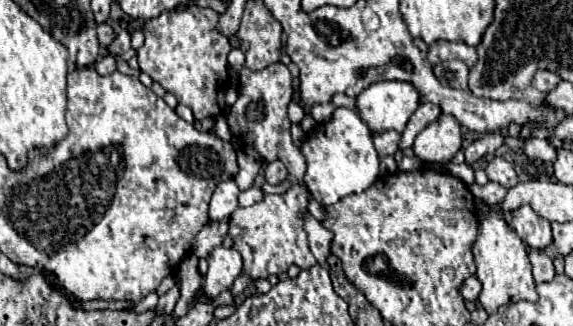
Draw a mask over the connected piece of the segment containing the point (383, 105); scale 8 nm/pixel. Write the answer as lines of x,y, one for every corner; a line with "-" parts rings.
378,82
372,84
370,88
362,90
356,96
356,106
358,106
358,114
362,118
362,122
370,128
370,134
376,136
378,132
388,132
388,130
396,130
402,132
408,118
412,116
412,112
416,110
416,106
420,104
420,94
416,92
416,88
408,82

